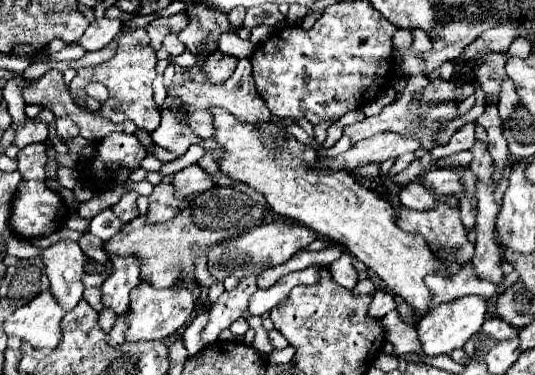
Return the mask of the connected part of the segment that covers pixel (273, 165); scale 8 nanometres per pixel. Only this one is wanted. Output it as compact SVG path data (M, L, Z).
M212 107L212 119L216 143L224 149L224 157L218 159L224 175L262 193L274 213L312 227L320 237L328 237L350 249L394 295L402 297L420 315L428 315L432 293L424 277L430 273L450 275L450 269L430 251L422 235L396 227L396 209L384 197L362 187L354 175L346 171L326 173L310 169L318 159L316 149L300 143L274 121L240 123L236 115L216 107Z

